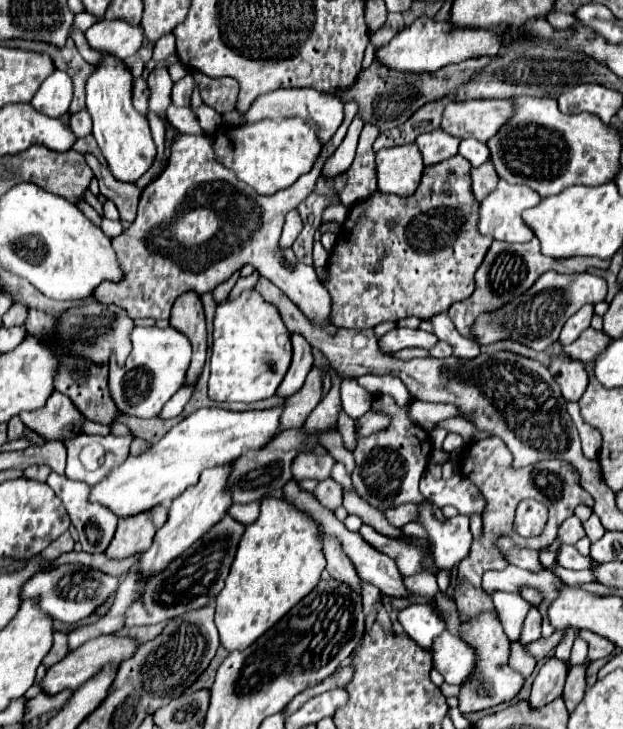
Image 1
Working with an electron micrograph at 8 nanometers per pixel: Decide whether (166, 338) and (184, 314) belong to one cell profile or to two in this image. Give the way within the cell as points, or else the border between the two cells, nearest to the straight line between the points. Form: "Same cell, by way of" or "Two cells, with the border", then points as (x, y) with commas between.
Two cells, with the border (170, 326), (182, 333), (182, 335), (185, 335), (193, 349), (184, 386)

